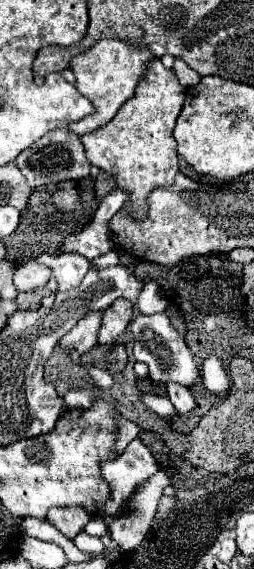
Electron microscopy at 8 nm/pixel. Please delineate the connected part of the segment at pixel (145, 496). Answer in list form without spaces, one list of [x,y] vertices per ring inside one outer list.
[[[158,471],[144,483],[140,483],[132,491],[132,507],[128,513],[120,515],[112,525],[110,525],[110,537],[124,549],[132,551],[142,543],[150,529],[152,521],[156,515],[158,499],[162,497],[162,489],[168,485],[168,477],[164,471]]]

